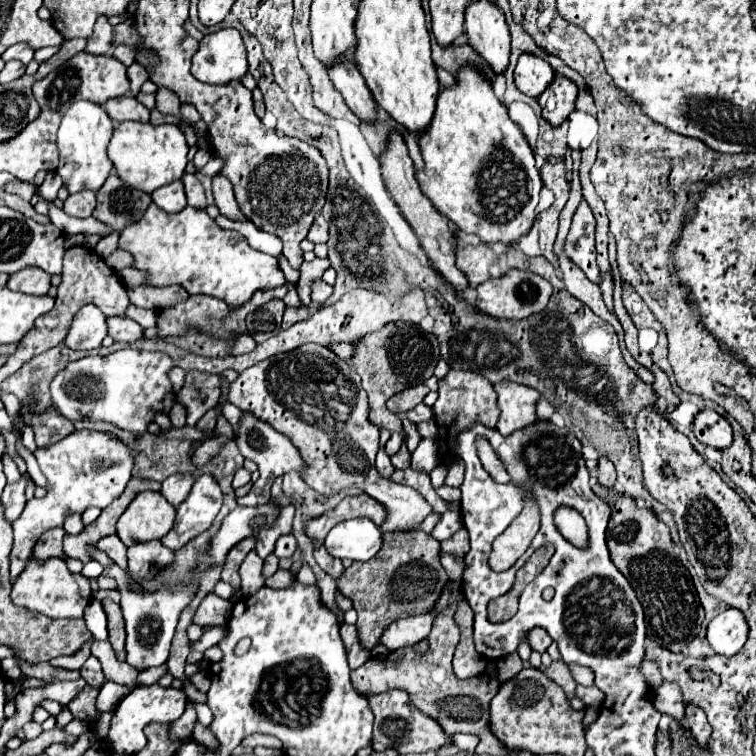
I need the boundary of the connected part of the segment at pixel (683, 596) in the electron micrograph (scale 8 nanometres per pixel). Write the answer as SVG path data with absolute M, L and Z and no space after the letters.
M594 481L592 489L612 507L606 531L610 559L618 567L618 571L626 575L628 583L634 587L644 607L648 639L674 653L680 653L700 633L700 625L704 621L704 607L698 599L688 569L680 563L674 551L674 543L670 539L666 523L660 521L652 509L636 509L634 501L626 499L614 489L602 487L598 481Z

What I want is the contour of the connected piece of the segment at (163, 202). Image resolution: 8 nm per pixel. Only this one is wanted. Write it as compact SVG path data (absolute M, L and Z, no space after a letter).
M174 181L170 185L164 185L152 193L152 201L164 209L166 213L178 213L186 207L186 195L184 195L184 185L182 181Z

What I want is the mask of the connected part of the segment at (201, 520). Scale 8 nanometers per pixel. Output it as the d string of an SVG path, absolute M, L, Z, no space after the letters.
M212 475L196 479L188 499L178 507L174 527L162 537L162 543L172 551L182 549L188 541L208 531L222 507L222 491Z

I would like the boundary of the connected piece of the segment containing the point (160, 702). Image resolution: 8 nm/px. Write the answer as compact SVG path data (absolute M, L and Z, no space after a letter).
M156 683L150 687L144 687L144 685L134 687L114 709L108 735L104 737L106 749L112 749L114 755L136 755L140 749L146 747L144 727L148 723L172 723L184 713L184 707L186 707L186 695L180 689L174 689L174 687L166 689Z

